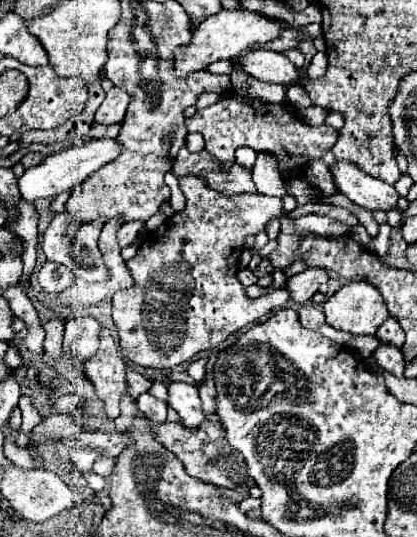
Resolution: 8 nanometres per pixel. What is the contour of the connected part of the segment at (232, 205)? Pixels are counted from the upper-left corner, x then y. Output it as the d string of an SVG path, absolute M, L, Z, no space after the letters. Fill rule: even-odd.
M195 177L181 179L179 185L187 197L187 207L181 213L165 219L165 223L155 231L147 233L145 241L139 245L137 255L127 261L127 269L133 277L133 287L113 295L113 323L119 331L121 353L127 361L141 367L171 369L181 365L201 351L215 349L229 335L237 333L249 323L257 323L277 305L289 301L289 291L285 288L271 291L258 299L247 299L245 287L237 281L237 263L245 237L263 231L269 219L279 219L285 215L281 199L249 193L225 197L217 191L211 191L203 179Z

